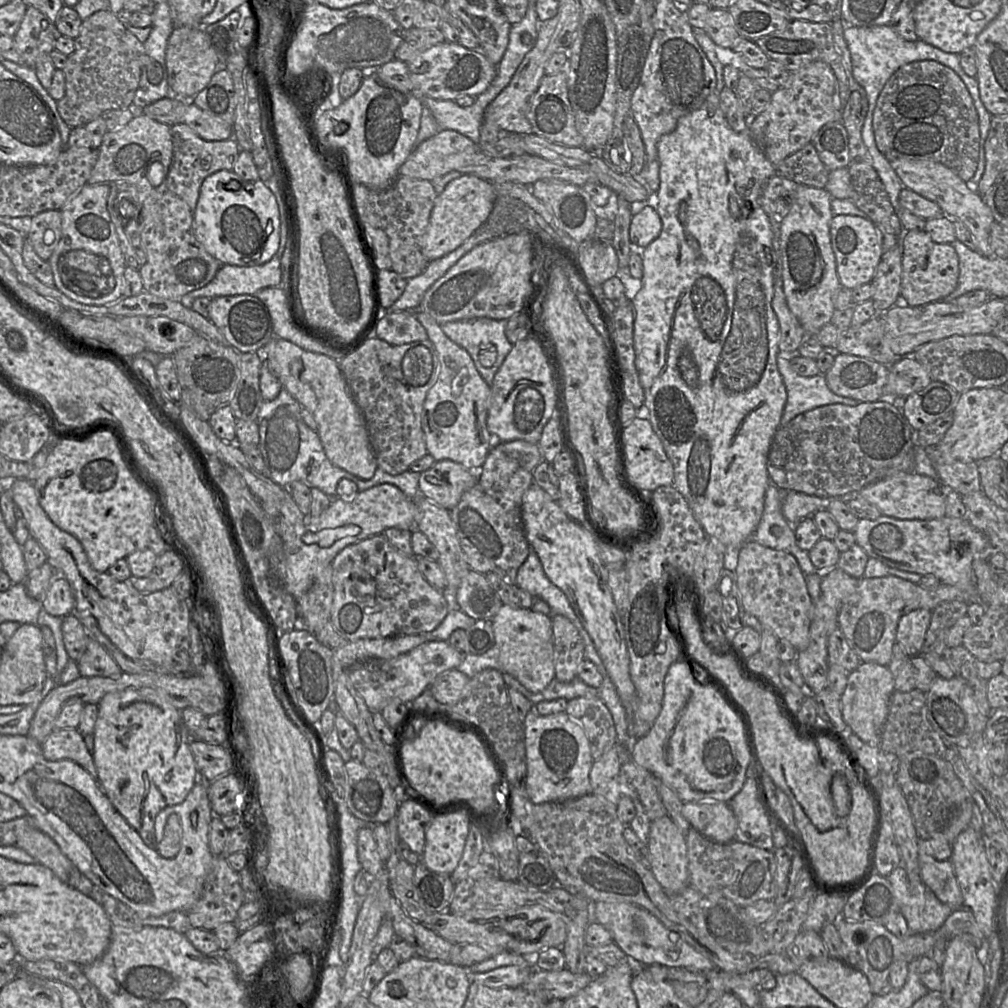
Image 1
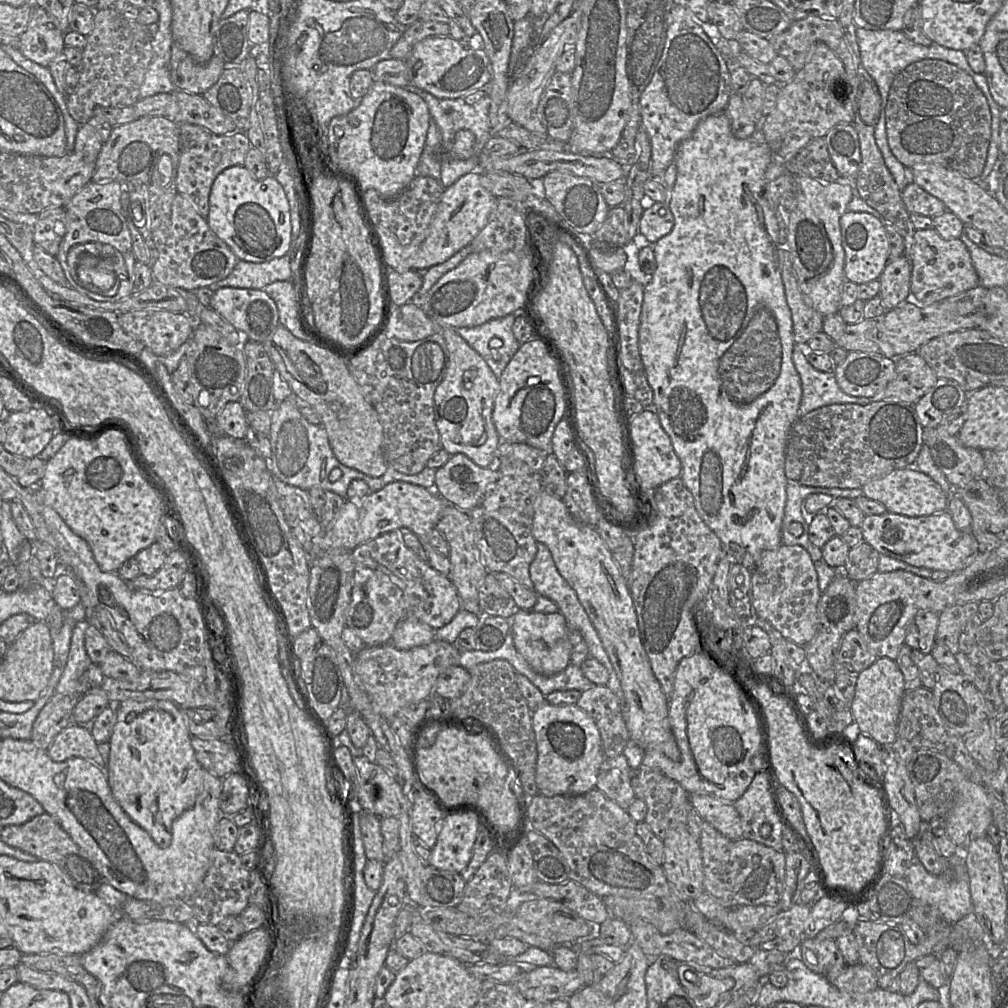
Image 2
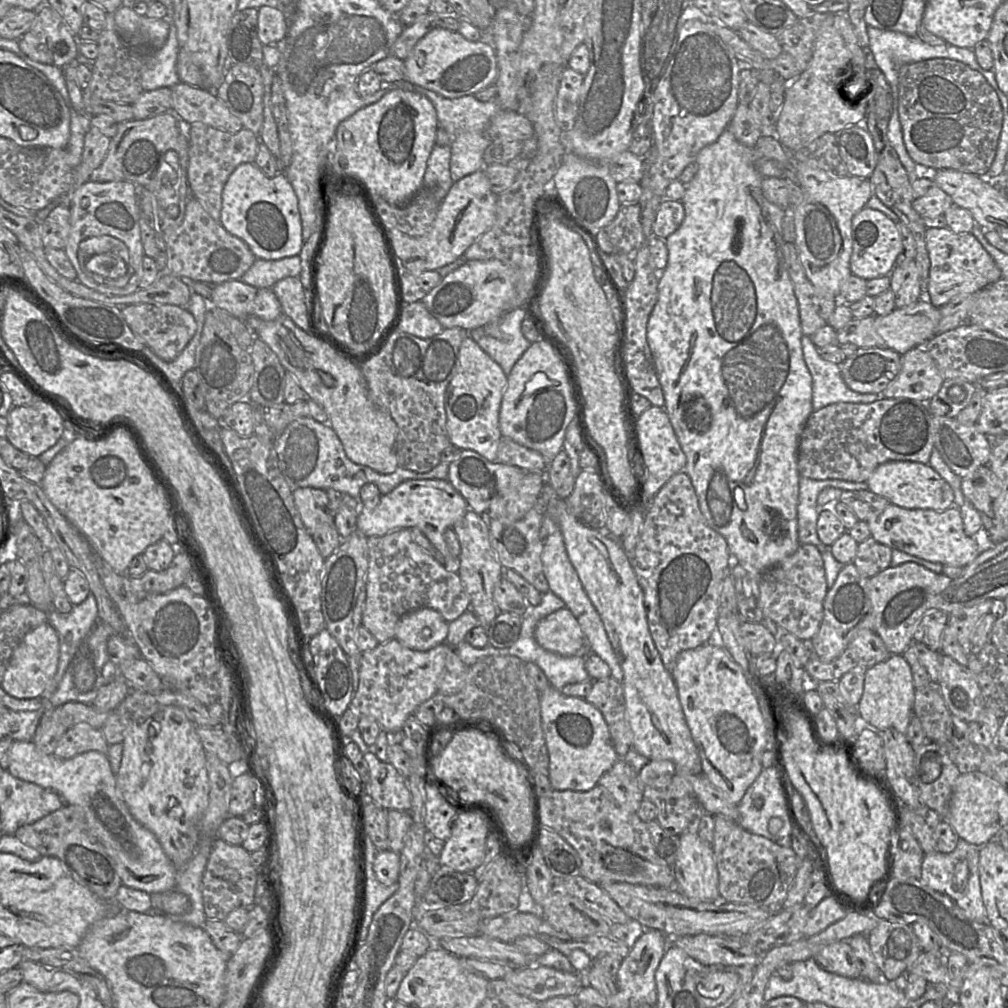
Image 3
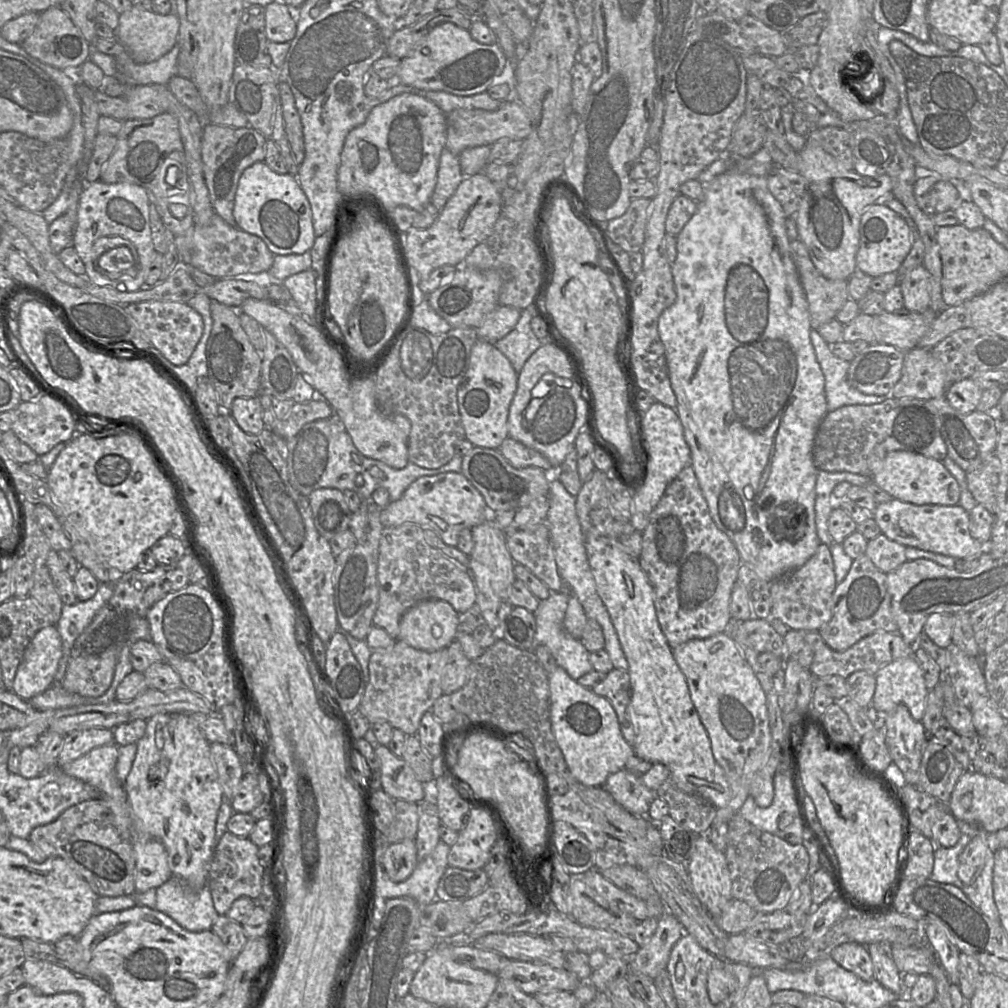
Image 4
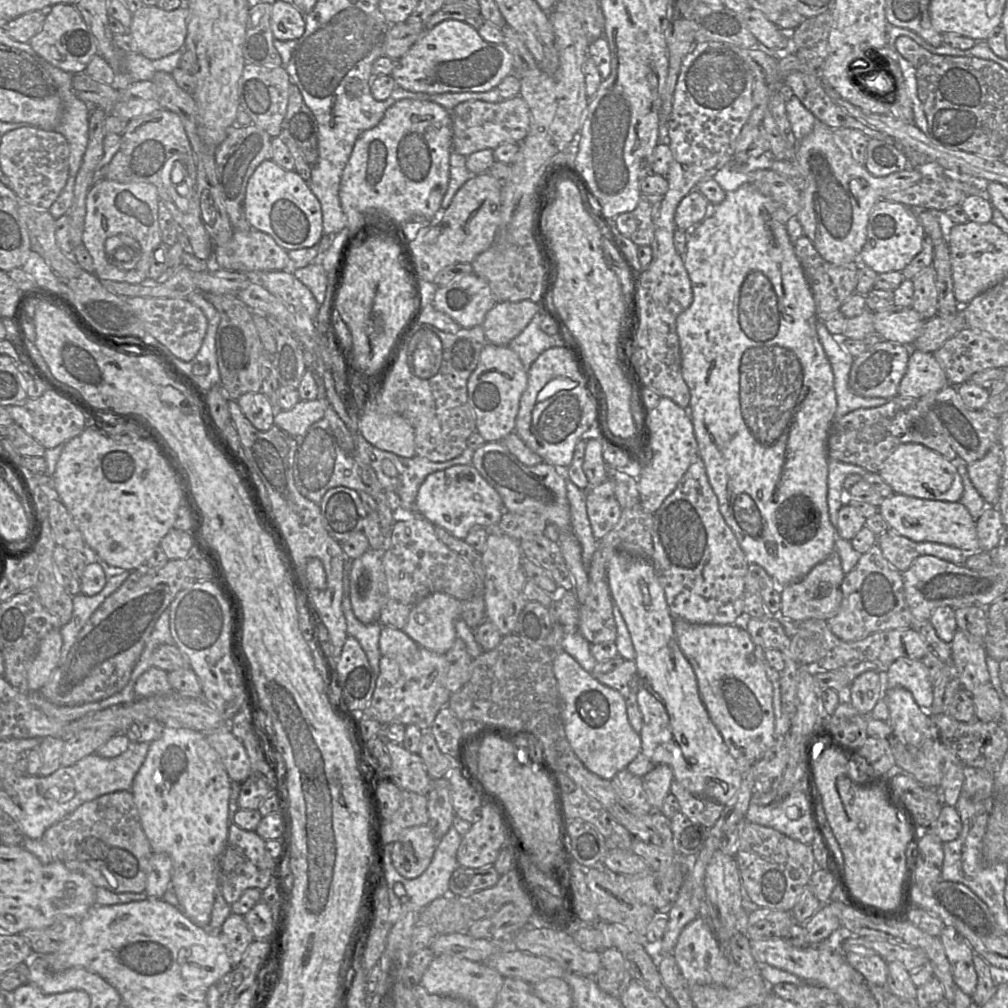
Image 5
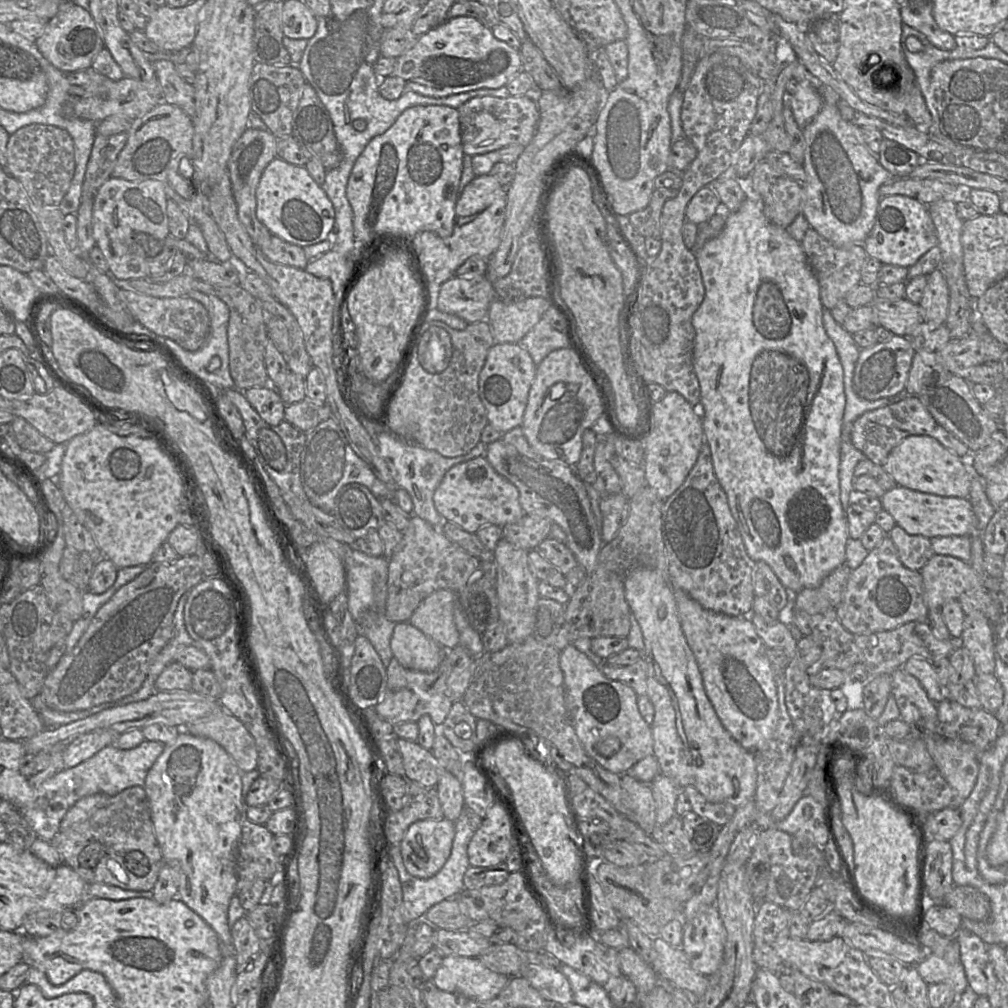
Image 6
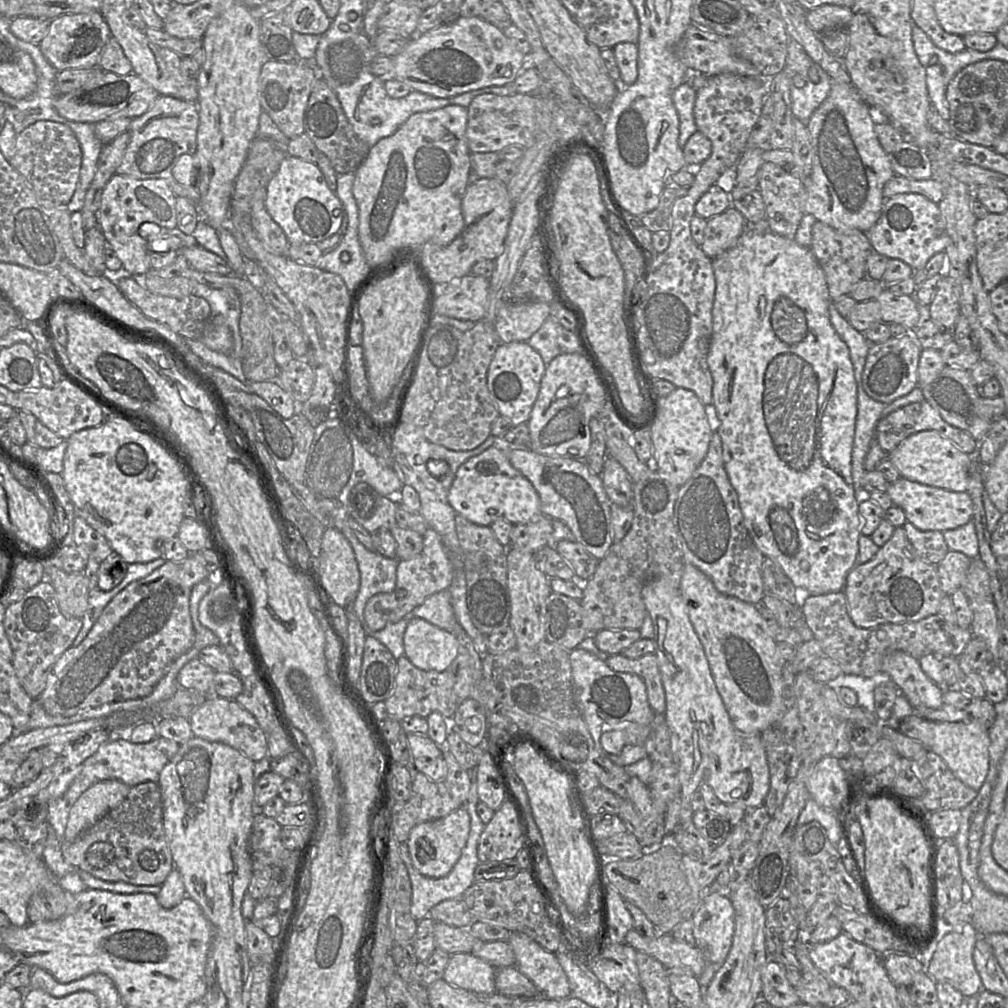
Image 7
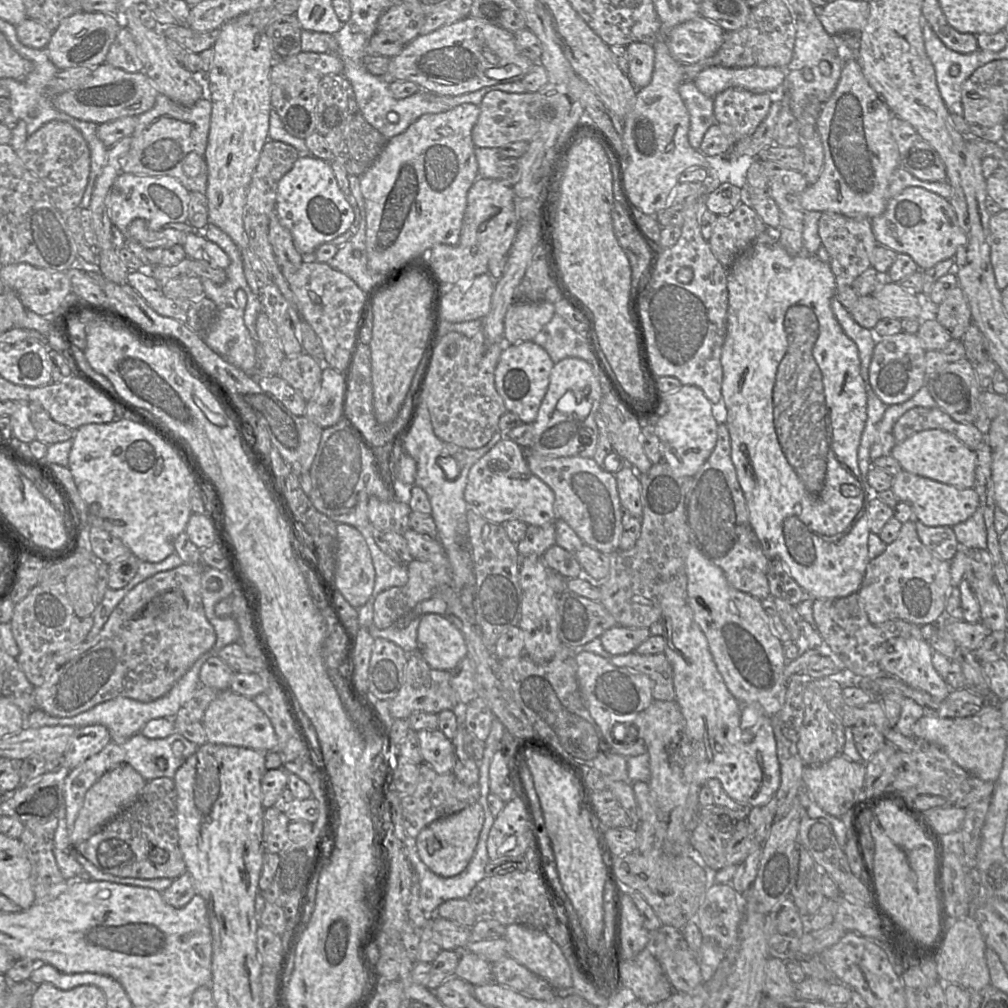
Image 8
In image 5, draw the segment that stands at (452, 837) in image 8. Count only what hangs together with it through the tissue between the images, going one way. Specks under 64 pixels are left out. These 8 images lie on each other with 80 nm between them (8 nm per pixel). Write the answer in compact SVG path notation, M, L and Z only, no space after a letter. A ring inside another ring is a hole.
M428 824L404 830L392 843L394 868L406 879L419 877L429 866L438 843L439 840Z

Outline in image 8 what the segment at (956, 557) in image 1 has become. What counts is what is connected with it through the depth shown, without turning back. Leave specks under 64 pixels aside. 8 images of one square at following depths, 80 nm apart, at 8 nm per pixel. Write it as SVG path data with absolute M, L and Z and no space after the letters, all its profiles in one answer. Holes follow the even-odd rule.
M905 470L893 477L891 490L899 502L911 506L915 520L929 527L953 527L965 522L979 508L979 496L974 488L959 489Z

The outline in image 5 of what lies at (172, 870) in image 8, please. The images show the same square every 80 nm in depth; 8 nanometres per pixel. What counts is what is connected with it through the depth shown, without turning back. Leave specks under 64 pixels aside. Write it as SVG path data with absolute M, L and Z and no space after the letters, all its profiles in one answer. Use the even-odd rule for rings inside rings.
M130 790L112 792L83 803L50 826L40 841L54 860L83 874L96 888L114 893L145 893L148 861L153 850L142 829Z

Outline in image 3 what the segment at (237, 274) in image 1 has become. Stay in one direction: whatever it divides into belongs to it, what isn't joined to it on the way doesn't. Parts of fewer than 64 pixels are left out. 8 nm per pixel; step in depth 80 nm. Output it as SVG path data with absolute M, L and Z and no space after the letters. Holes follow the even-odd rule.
M298 255L279 260L257 259L239 280L254 287L271 288L284 278L299 276L301 270L301 259Z

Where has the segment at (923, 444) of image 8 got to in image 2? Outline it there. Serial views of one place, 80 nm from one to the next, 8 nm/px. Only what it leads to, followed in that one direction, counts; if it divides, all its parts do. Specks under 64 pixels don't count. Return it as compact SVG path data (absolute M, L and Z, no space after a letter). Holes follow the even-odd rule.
M901 468L862 487L862 495L882 503L886 511L908 517L936 514L947 510L949 495L930 476L916 468Z

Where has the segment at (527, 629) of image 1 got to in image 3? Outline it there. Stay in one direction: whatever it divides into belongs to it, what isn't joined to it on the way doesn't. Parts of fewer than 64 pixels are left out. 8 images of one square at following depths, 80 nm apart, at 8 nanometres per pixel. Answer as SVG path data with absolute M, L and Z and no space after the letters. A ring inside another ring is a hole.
M567 607L541 619L535 627L534 638L543 649L562 656L580 655L584 644L584 633Z

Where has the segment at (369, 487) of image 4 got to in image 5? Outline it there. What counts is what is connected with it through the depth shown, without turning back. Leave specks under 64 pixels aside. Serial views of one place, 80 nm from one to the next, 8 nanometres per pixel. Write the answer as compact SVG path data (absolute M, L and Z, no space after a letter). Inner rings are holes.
M359 432L355 433L353 437L355 449L359 452L359 458L366 462L375 461L372 463L372 467L361 467L361 478L371 489L371 492L366 491L365 493L375 497L378 493L389 490L394 491L400 497L401 506L396 511L393 511L395 521L421 517L415 511L415 500L418 490L426 477L431 473L445 470L455 465L471 464L476 450L466 448L461 455L452 460L446 462L433 462L418 455L411 458L404 458L392 452L376 448L367 442Z

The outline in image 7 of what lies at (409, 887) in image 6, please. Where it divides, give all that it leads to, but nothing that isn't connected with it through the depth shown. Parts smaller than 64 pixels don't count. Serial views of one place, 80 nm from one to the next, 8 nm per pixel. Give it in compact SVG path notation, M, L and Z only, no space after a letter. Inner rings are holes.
M475 768L468 771L472 771L471 772L472 786L468 793L468 799L467 802L465 803L465 809L468 811L471 819L470 833L467 843L462 850L459 860L454 865L453 869L449 872L449 874L441 878L429 878L423 876L414 868L409 856L408 846L406 842L400 843L400 847L398 848L400 858L407 868L409 879L411 882L412 897L411 897L410 911L412 916L417 921L420 921L425 917L427 917L429 911L440 902L454 898L461 898L463 893L475 882L474 872L476 867L480 864L480 861L477 856L477 845L479 837L485 827L485 824L482 823L481 819L476 813L476 806L479 801L475 781Z

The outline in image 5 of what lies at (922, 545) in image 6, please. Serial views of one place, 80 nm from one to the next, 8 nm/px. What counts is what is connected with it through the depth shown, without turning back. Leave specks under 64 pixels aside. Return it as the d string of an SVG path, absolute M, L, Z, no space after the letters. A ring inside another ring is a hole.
M892 530L879 535L876 545L881 549L884 558L900 572L906 571L920 556L916 542Z

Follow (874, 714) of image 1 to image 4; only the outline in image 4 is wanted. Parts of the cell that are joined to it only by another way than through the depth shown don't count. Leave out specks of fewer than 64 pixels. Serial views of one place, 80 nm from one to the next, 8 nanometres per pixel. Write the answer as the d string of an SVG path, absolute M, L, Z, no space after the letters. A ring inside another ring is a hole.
M912 657L896 659L874 676L875 692L868 708L873 714L882 717L903 704L915 720L922 719L929 690L921 668Z

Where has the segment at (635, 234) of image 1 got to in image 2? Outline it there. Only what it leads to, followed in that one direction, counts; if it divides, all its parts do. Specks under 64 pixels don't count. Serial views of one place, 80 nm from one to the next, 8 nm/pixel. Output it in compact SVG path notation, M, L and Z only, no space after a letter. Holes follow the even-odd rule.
M656 202L645 209L639 221L638 234L646 242L654 244L671 232L674 216L666 202Z

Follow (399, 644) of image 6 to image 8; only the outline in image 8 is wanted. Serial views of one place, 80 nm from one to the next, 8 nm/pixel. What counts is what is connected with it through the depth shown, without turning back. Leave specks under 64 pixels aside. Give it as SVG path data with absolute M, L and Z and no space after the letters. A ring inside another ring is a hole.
M431 613L420 617L417 646L421 657L437 670L452 670L467 657L463 635L445 616Z

